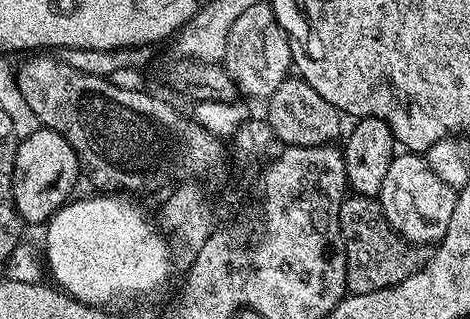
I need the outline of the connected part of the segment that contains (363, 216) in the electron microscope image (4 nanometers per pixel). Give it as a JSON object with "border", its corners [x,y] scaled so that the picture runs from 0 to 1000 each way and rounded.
{"border":[[[738,608],[719,671],[719,702],[736,752],[736,897],[747,915],[843,893],[860,881],[860,868],[883,862],[917,806],[913,771],[870,762],[838,724],[817,680],[811,633],[785,611]]]}

